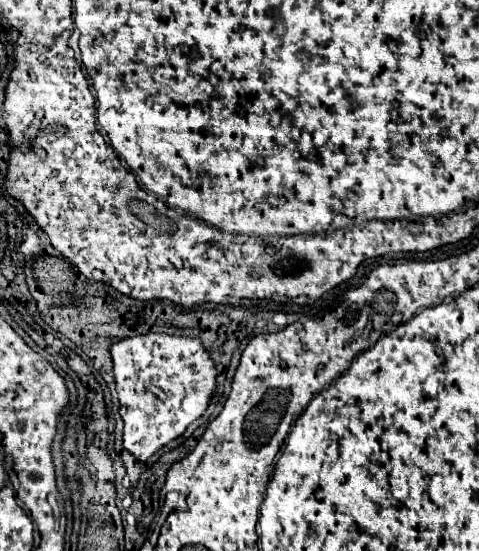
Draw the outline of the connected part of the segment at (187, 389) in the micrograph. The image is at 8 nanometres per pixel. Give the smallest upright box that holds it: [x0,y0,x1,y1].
[110,332,216,462]

